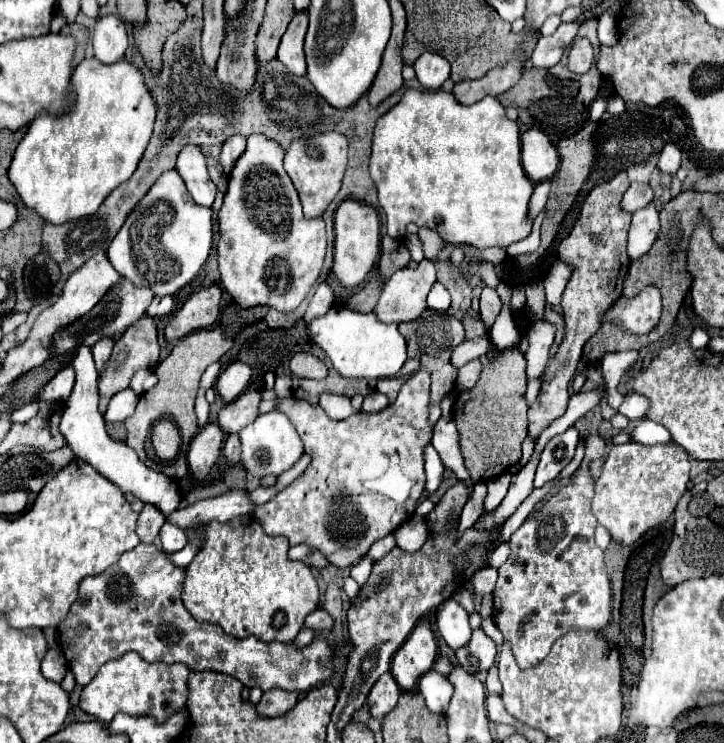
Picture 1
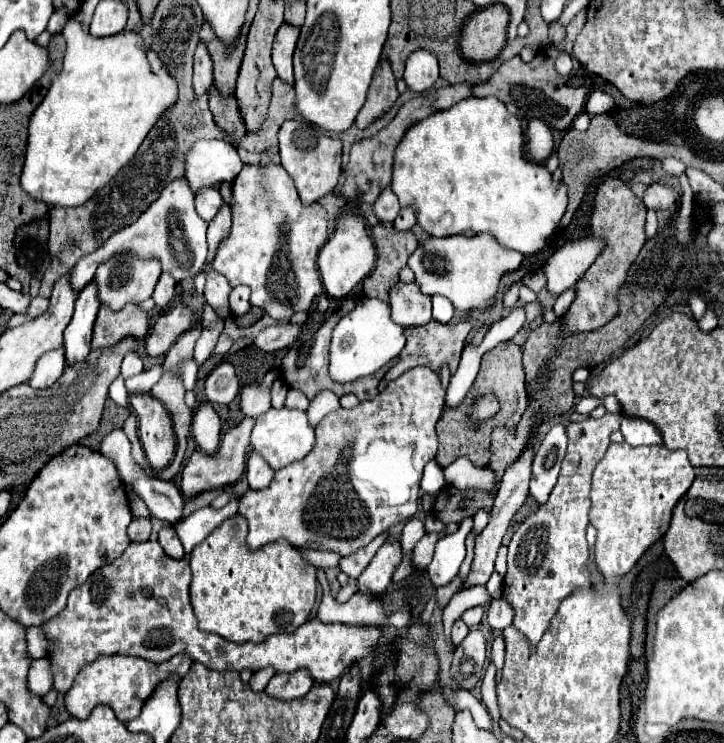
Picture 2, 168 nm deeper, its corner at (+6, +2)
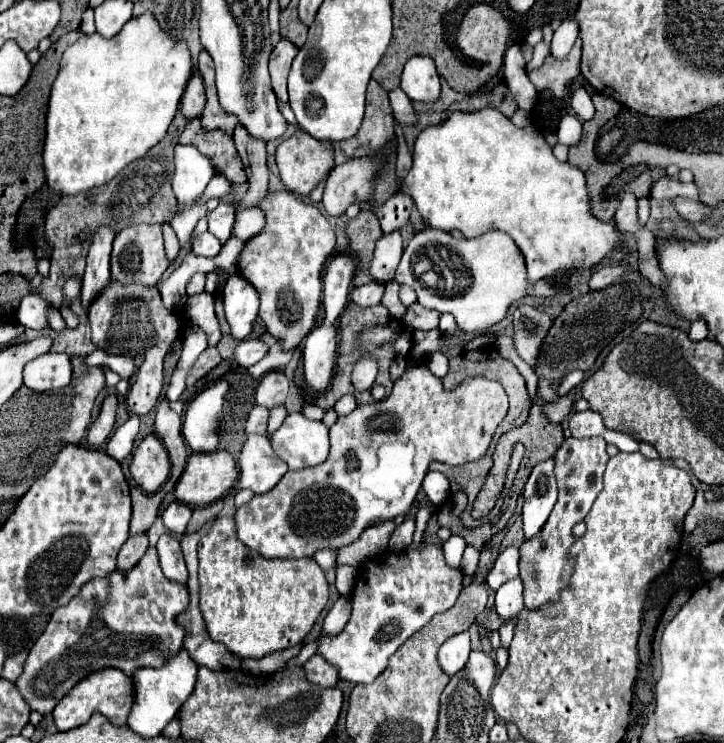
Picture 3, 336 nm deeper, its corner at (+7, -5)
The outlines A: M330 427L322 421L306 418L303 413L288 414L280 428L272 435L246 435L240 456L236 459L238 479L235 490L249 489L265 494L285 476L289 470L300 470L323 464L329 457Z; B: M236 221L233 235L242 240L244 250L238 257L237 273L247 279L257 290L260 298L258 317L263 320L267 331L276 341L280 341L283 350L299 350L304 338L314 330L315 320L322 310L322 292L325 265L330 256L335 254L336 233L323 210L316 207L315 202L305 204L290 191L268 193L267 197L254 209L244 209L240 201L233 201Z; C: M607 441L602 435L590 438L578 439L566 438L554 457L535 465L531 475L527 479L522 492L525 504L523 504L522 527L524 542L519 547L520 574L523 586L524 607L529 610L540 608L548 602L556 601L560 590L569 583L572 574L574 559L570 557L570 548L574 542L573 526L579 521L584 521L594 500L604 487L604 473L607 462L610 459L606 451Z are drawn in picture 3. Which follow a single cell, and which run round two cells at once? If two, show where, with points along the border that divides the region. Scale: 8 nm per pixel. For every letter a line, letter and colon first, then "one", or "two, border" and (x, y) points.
A: two, border (269, 436), (272, 449), (286, 463), (289, 469)
B: two, border (257, 208), (264, 213), (265, 223), (254, 236), (244, 242)
C: two, border (554, 457), (553, 471), (557, 485), (556, 502), (541, 531), (536, 536), (524, 541)

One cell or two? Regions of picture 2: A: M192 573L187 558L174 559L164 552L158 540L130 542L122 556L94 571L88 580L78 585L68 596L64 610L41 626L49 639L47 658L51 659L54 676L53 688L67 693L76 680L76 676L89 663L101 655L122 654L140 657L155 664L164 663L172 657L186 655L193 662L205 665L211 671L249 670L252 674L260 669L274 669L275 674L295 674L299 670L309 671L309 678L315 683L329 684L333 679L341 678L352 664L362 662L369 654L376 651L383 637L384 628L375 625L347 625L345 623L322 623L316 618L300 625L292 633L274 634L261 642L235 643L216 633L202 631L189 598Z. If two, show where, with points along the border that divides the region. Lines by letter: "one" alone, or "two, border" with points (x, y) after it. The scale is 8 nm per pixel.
A: one

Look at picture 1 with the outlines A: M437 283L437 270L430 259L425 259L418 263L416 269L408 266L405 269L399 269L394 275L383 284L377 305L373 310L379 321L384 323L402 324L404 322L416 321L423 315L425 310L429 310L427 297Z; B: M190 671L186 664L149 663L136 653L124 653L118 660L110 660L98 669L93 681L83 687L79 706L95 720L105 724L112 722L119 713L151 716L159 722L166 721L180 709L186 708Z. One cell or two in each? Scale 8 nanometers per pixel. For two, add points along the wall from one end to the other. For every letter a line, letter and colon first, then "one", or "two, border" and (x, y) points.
A: one
B: one

